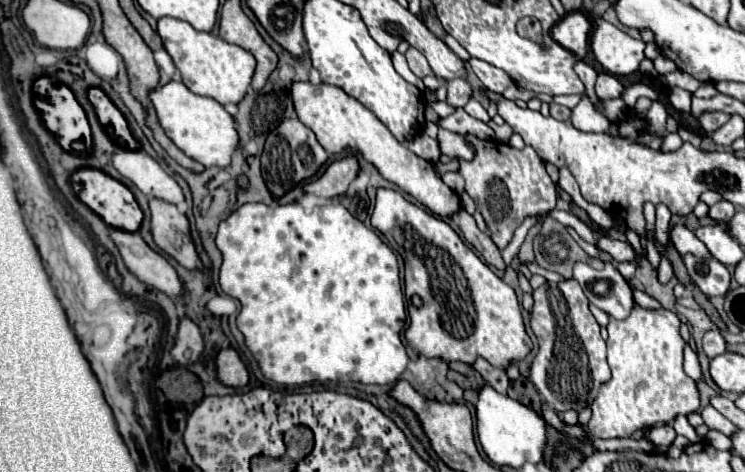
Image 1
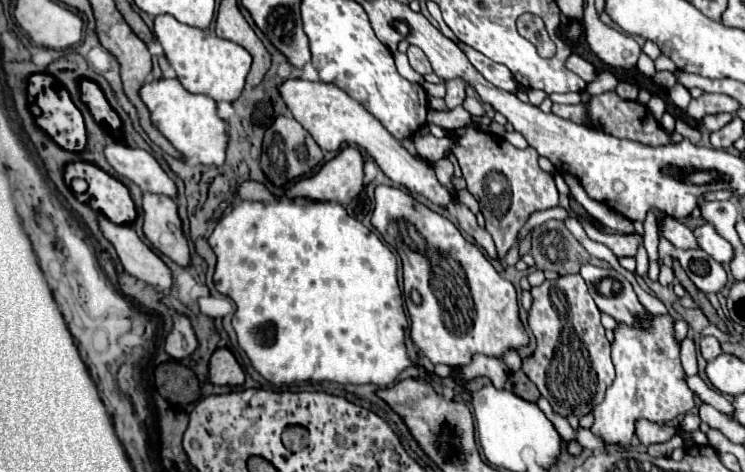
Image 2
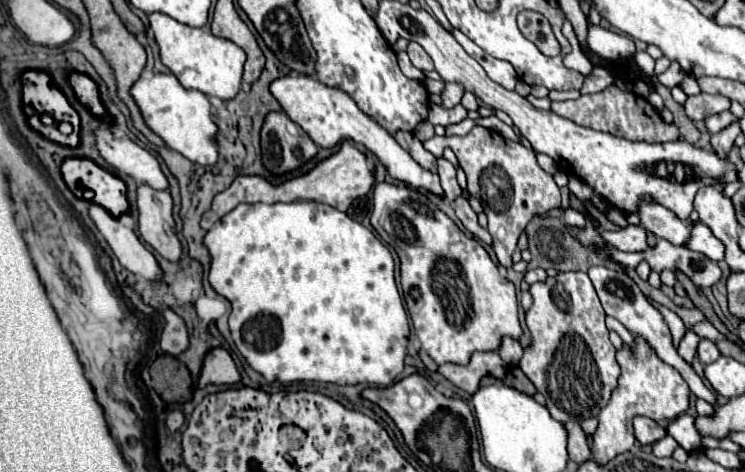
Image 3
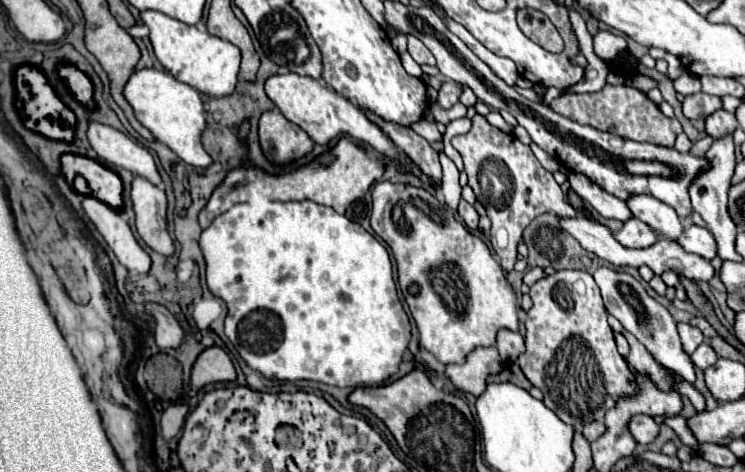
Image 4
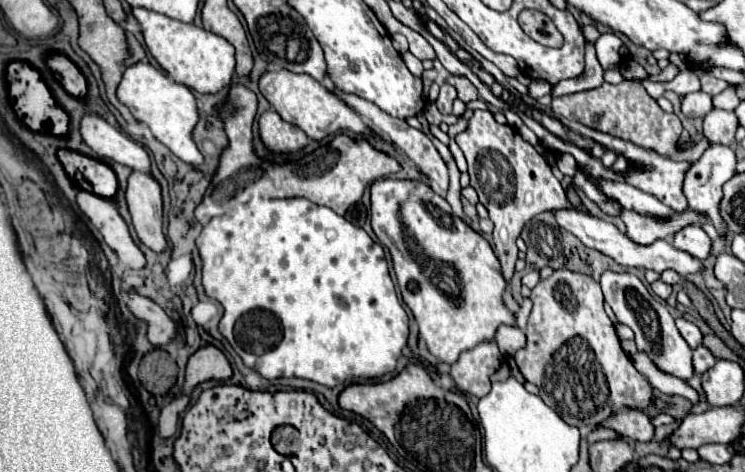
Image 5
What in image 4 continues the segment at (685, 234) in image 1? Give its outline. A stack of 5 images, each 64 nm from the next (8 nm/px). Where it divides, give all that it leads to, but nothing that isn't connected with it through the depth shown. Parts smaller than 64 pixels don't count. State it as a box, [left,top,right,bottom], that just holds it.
[626,196,684,240]

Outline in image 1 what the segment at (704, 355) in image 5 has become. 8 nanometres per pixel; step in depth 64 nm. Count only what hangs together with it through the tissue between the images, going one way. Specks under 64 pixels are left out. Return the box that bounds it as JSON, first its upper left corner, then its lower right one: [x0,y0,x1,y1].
[702,328,726,358]

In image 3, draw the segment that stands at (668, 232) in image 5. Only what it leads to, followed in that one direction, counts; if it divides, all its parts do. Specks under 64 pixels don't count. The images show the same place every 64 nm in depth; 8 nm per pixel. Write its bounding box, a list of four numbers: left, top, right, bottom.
[600,226,646,252]

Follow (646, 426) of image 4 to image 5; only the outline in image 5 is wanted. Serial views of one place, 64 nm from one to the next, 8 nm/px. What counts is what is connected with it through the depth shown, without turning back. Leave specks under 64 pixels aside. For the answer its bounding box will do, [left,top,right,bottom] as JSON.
[602,410,654,442]

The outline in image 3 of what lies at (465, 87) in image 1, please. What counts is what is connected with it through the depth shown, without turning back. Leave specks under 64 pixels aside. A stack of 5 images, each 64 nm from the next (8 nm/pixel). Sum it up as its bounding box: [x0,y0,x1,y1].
[442,82,464,108]

